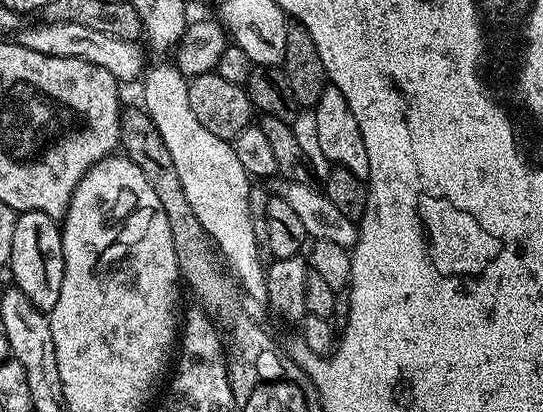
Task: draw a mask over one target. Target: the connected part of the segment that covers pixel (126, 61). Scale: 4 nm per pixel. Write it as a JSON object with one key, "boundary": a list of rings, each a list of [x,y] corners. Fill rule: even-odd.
{"boundary":[[[41,21],[39,25],[25,25],[19,31],[18,42],[21,46],[50,56],[86,60],[90,64],[98,64],[98,68],[106,68],[106,72],[110,72],[124,84],[134,81],[136,77],[137,81],[145,73],[144,54],[136,47],[135,41],[106,36],[106,32],[94,32],[94,28],[82,28],[82,24]]]}

